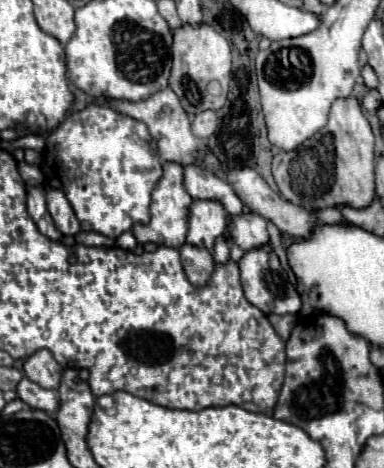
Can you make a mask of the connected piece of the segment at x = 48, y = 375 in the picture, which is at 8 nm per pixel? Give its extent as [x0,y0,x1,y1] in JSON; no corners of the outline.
[23,350,63,390]

